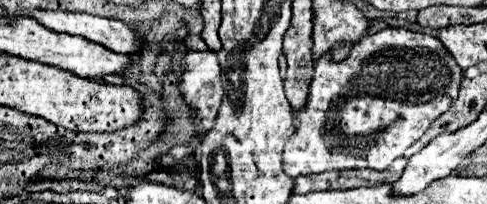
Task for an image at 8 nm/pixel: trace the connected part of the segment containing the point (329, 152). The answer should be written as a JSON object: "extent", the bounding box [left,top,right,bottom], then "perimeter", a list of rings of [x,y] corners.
{"extent":[283,28,463,178],"perimeter":[[[385,28],[365,36],[351,48],[349,58],[343,62],[329,62],[329,58],[323,56],[313,72],[309,98],[295,114],[295,132],[283,150],[285,174],[297,178],[325,170],[385,170],[451,106],[457,98],[461,78],[463,72],[457,62],[435,36],[405,28]]]}

